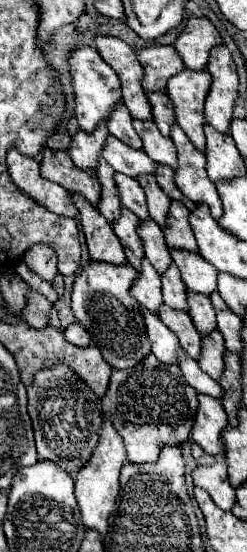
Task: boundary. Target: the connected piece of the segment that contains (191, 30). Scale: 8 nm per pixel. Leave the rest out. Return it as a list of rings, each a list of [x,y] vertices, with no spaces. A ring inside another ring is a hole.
[[[189,17],[183,33],[177,37],[173,47],[181,55],[185,67],[193,71],[201,71],[205,69],[205,63],[209,61],[211,47],[219,43],[221,43],[221,35],[209,19]]]

